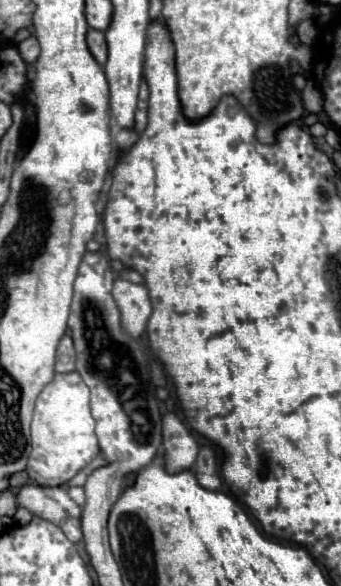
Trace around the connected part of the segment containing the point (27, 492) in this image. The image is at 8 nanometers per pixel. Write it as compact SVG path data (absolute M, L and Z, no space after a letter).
M24 485L16 493L16 507L26 507L32 515L46 521L54 521L72 543L82 539L82 509L72 499L68 503L68 493L64 487L48 489L40 485Z

